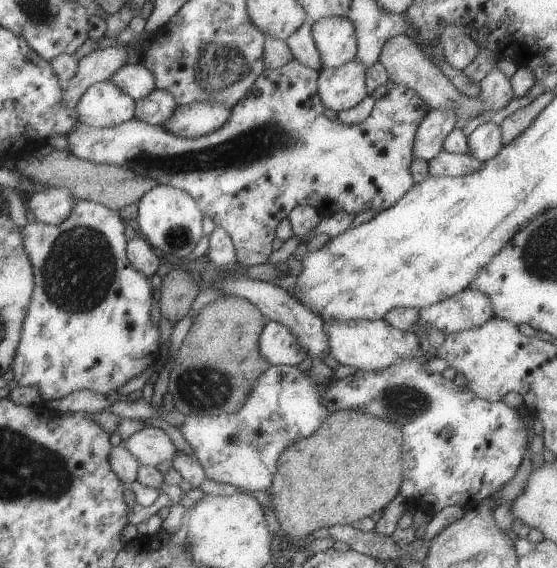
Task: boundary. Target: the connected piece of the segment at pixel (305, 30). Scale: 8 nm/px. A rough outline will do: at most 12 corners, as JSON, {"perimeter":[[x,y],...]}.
{"perimeter":[[312,23],[303,25],[285,40],[294,59],[319,71],[318,49],[311,37]]}

